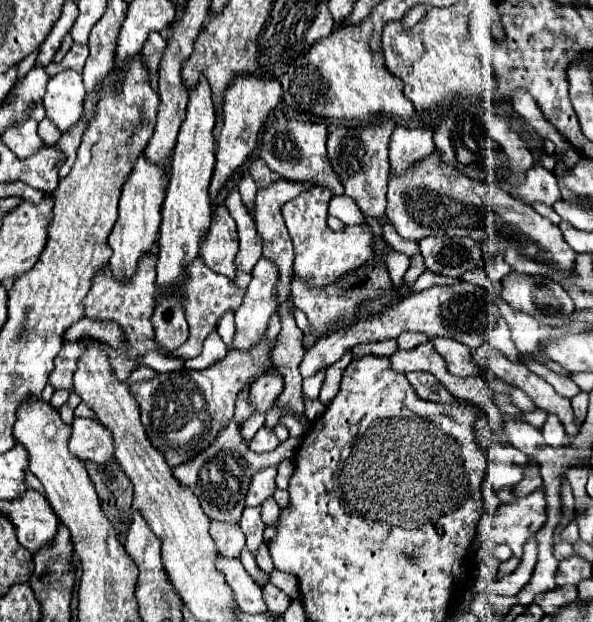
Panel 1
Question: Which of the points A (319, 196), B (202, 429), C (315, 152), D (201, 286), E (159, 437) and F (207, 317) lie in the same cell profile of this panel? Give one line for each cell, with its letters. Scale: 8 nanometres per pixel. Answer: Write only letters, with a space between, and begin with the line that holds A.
A
B E
C
D F

